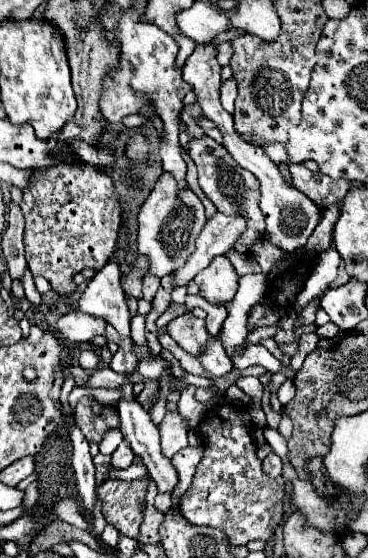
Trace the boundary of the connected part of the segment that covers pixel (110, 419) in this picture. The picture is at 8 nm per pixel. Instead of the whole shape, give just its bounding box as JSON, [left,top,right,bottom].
[74,397,120,443]

